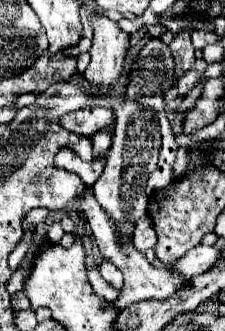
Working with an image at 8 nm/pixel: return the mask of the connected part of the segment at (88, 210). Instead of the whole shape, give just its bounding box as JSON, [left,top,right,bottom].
[72,186,182,308]

